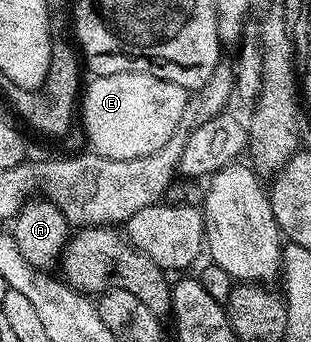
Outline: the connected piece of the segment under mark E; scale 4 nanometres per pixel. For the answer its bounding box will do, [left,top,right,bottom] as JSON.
[80,72,188,160]

